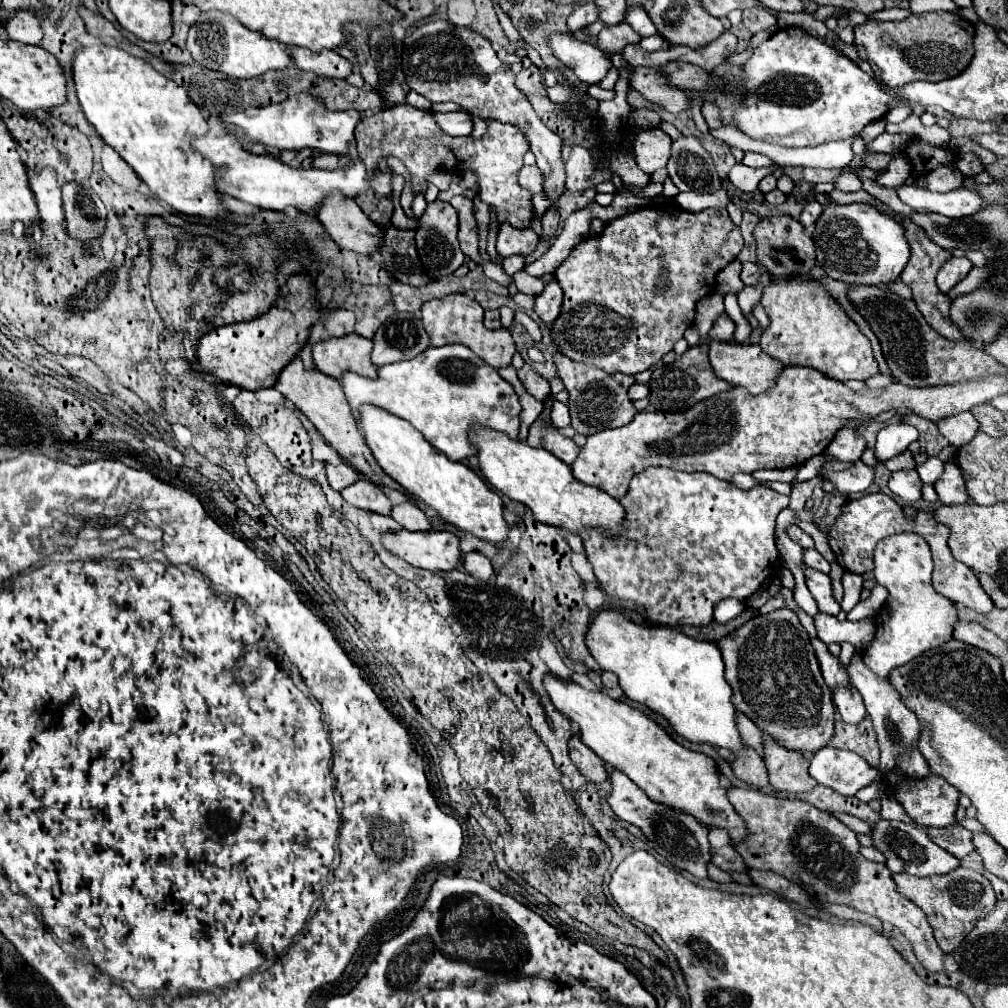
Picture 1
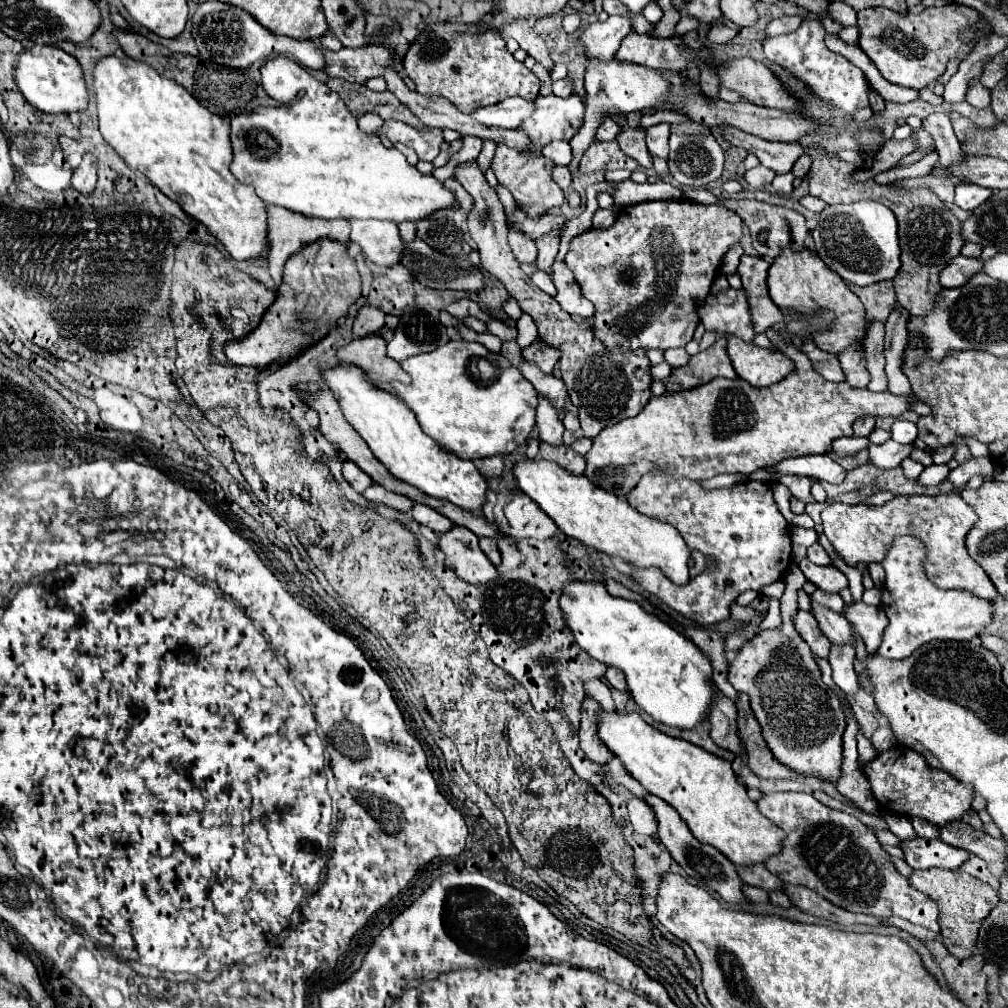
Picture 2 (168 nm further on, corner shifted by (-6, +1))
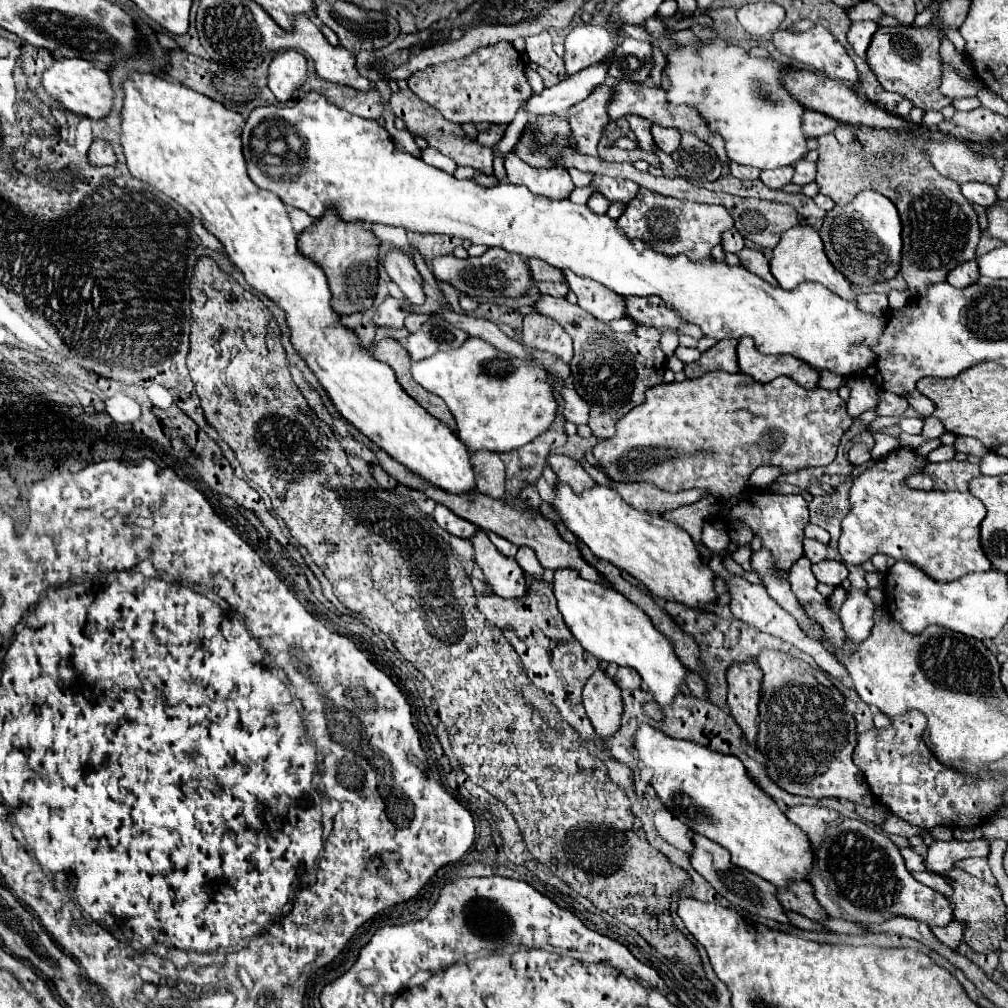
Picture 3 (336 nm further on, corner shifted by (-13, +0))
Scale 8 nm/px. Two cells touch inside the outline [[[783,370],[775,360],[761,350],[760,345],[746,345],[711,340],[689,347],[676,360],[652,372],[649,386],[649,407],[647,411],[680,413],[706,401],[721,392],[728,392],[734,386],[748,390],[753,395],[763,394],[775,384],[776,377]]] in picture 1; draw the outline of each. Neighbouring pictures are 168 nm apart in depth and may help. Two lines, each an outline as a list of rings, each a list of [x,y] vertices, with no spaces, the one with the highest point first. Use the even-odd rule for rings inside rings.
[[[716,340],[709,341],[709,361],[715,376],[724,382],[734,386],[739,386],[748,390],[753,395],[763,394],[768,388],[775,384],[776,377],[783,370],[779,360],[775,360],[761,350],[760,345],[746,345],[720,342]]]
[[[701,343],[689,347],[682,355],[677,355],[676,360],[652,372],[649,386],[649,407],[647,411],[667,413],[680,413],[696,406],[697,402],[706,401],[721,392],[728,392],[733,387],[728,382],[715,376],[709,361],[709,343]]]

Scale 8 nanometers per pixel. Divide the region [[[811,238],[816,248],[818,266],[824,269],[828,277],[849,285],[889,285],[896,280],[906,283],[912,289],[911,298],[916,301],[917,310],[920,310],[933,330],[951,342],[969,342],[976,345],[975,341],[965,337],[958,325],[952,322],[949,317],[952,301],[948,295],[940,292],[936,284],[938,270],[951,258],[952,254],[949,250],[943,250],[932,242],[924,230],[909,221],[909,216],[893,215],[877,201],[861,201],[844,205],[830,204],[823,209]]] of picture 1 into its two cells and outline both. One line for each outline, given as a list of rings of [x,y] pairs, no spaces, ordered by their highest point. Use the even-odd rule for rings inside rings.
[[[877,201],[826,206],[811,238],[816,248],[818,266],[824,269],[828,277],[849,285],[889,285],[899,280],[911,256],[902,223]]]
[[[894,216],[902,223],[902,227],[905,230],[905,238],[908,240],[908,245],[911,251],[908,265],[904,267],[904,270],[899,277],[899,281],[906,283],[907,286],[912,289],[911,298],[913,298],[913,301],[916,301],[917,310],[920,310],[920,313],[924,315],[928,325],[932,326],[933,330],[936,330],[938,334],[944,336],[947,340],[950,340],[951,342],[969,342],[970,344],[976,345],[975,341],[965,337],[964,334],[961,333],[958,325],[952,322],[949,317],[952,301],[948,295],[940,292],[940,289],[938,289],[936,284],[935,278],[936,275],[938,275],[938,270],[940,270],[944,263],[951,258],[952,254],[949,250],[943,250],[943,248],[940,248],[940,246],[937,246],[937,244],[932,242],[932,239],[928,238],[924,230],[913,224],[912,221],[909,221],[909,216]]]

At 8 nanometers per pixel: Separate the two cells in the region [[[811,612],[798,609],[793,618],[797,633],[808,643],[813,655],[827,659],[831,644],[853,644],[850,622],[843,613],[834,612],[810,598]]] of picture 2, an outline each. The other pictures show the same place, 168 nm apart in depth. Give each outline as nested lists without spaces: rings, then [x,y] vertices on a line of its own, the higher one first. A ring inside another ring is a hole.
[[[810,598],[811,613],[814,615],[823,636],[830,640],[831,644],[853,644],[855,637],[852,634],[850,622],[843,613],[834,612],[828,607],[813,601]]]
[[[799,608],[794,615],[793,624],[797,633],[808,643],[813,655],[827,659],[831,642],[823,636],[814,615]]]

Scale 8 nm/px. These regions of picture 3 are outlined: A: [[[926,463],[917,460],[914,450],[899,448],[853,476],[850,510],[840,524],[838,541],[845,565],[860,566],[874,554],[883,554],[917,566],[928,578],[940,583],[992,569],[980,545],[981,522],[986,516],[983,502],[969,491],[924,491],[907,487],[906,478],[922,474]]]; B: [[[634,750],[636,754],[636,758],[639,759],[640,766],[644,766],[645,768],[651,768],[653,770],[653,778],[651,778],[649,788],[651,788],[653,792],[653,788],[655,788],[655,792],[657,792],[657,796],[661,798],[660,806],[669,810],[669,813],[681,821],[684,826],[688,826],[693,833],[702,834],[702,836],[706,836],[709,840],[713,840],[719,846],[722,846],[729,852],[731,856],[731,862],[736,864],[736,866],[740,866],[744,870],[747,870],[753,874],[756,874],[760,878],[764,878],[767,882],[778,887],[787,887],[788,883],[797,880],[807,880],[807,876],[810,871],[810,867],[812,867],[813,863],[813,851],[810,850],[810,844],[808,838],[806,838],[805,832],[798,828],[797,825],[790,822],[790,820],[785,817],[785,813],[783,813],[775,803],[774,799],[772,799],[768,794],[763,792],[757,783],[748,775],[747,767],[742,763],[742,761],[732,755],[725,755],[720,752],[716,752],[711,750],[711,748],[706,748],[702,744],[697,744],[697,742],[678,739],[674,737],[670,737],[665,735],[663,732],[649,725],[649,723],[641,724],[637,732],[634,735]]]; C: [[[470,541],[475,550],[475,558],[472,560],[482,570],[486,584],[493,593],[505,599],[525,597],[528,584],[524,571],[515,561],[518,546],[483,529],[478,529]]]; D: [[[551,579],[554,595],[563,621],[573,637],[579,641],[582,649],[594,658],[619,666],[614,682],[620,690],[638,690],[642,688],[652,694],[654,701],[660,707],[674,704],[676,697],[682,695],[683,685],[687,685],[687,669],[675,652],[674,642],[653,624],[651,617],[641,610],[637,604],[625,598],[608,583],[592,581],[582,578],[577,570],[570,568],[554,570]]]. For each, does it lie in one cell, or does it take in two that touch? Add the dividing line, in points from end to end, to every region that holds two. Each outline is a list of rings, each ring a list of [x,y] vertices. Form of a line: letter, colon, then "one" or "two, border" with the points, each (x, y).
A: one
B: one
C: two, border (486, 531), (488, 539), (504, 555), (514, 559)
D: two, border (619, 667), (628, 666), (634, 669), (640, 677), (642, 687)

